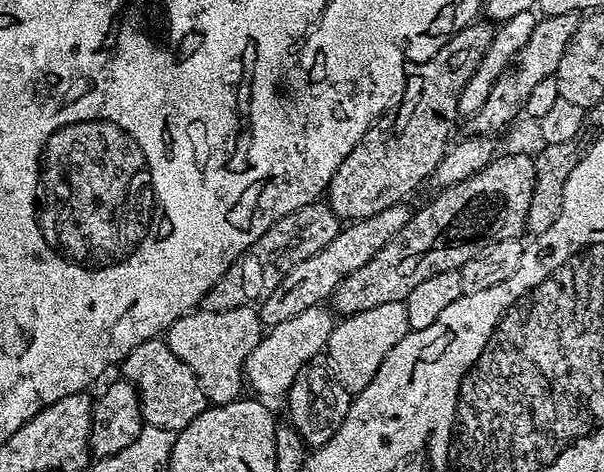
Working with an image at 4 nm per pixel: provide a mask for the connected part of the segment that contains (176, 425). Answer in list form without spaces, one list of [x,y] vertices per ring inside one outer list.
[[[153,339],[146,343],[140,343],[138,347],[132,348],[120,363],[120,368],[122,368],[121,376],[136,387],[144,387],[144,389],[148,389],[148,387],[150,387],[150,389],[156,389],[158,385],[162,387],[160,381],[146,381],[146,361],[148,361],[148,367],[152,367],[158,375],[164,375],[166,379],[170,379],[170,375],[176,375],[176,381],[182,383],[182,395],[180,395],[180,405],[162,405],[162,403],[168,401],[166,397],[162,397],[162,391],[150,391],[150,397],[148,397],[150,401],[148,401],[146,405],[140,405],[143,422],[147,426],[152,425],[160,430],[170,430],[173,433],[180,432],[185,429],[194,418],[207,409],[208,405],[205,395],[198,387],[191,370],[187,369],[185,365],[174,356],[167,342],[162,339]]]

